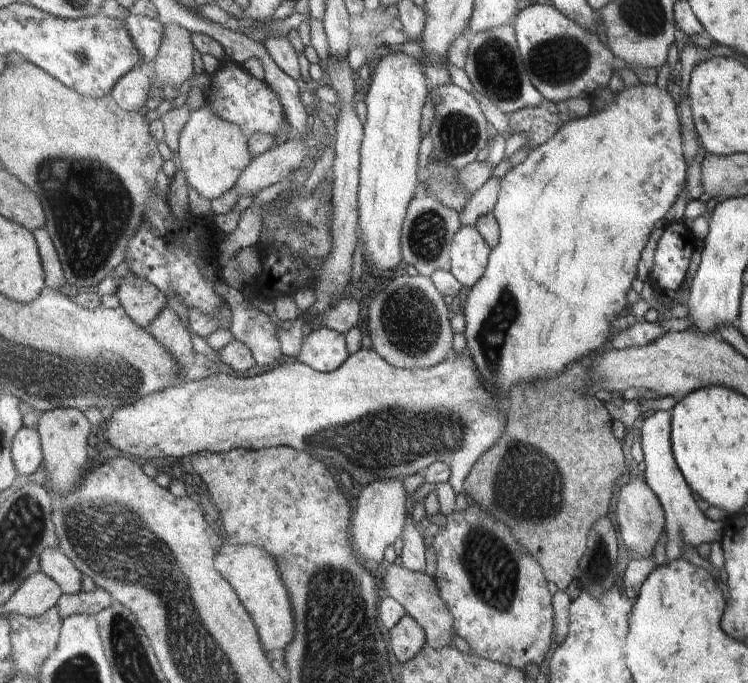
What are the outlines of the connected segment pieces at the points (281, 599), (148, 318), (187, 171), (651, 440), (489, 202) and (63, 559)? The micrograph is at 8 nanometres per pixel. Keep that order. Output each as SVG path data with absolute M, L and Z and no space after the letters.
M231 542L219 550L218 556L214 560L215 566L219 566L219 572L223 572L223 576L234 586L239 600L246 606L251 618L254 618L262 638L262 648L285 651L295 638L295 615L284 574L279 574L277 568L277 560L267 550L253 544L239 546Z
M126 274L119 279L115 296L120 306L143 328L151 326L168 304L167 295L162 290L133 274Z
M203 105L190 113L189 122L181 132L178 156L187 184L204 198L215 200L236 188L243 170L254 159L250 154L249 140L243 130L219 118L211 106Z
M664 410L646 413L643 417L641 428L639 428L639 441L641 444L641 450L643 454L643 462L640 471L642 471L642 478L645 480L647 486L651 489L651 492L658 498L661 508L664 512L664 530L666 534L665 542L665 560L674 561L681 558L681 551L683 546L690 545L693 548L699 546L699 544L719 542L722 535L722 523L721 521L709 520L704 513L702 513L697 504L695 504L694 495L692 490L687 486L683 475L679 472L677 465L675 464L673 455L670 449L670 414Z
M493 177L475 193L471 202L467 202L467 208L459 214L462 226L475 227L479 218L494 212L499 202L502 184L503 177Z
M60 548L43 550L41 567L43 574L54 578L62 586L64 594L79 594L83 590L83 573Z

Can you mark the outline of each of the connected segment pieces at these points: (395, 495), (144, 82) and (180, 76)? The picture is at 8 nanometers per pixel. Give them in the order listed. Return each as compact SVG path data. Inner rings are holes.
M403 479L379 480L363 488L363 494L357 498L355 516L351 517L352 536L355 538L355 550L361 560L371 564L381 564L385 560L385 550L402 537L409 512L409 493L403 489Z
M137 66L129 74L125 74L123 78L119 79L111 95L119 103L119 106L123 107L123 110L139 112L147 104L149 90L153 84L141 70L141 66Z
M177 22L163 23L163 28L165 36L154 66L155 85L179 88L193 76L193 56L197 48L191 40L191 30Z

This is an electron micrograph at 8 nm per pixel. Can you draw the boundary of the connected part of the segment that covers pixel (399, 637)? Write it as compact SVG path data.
M409 614L389 630L389 636L391 636L391 648L401 662L413 660L428 643L425 630Z

